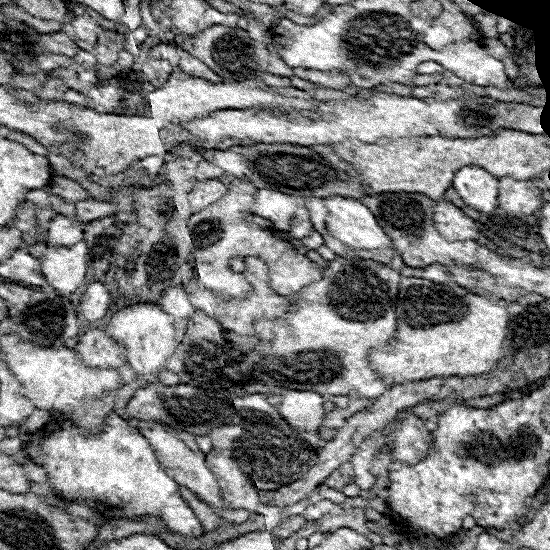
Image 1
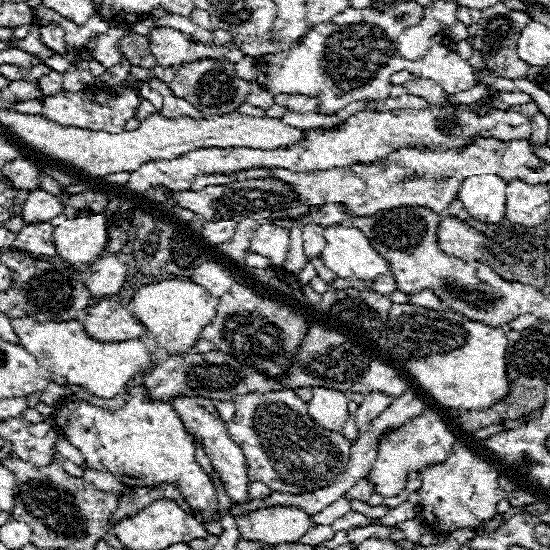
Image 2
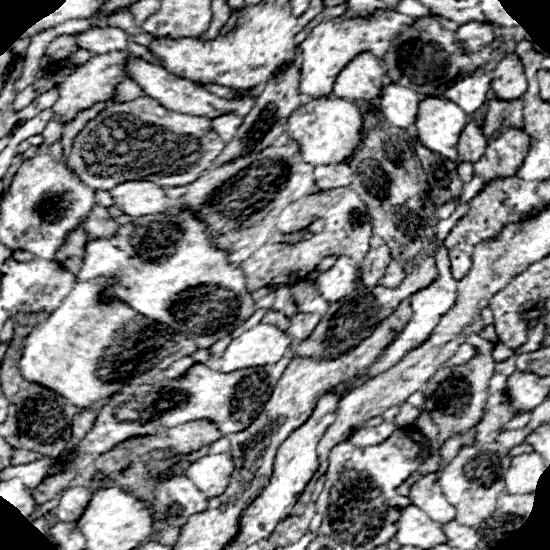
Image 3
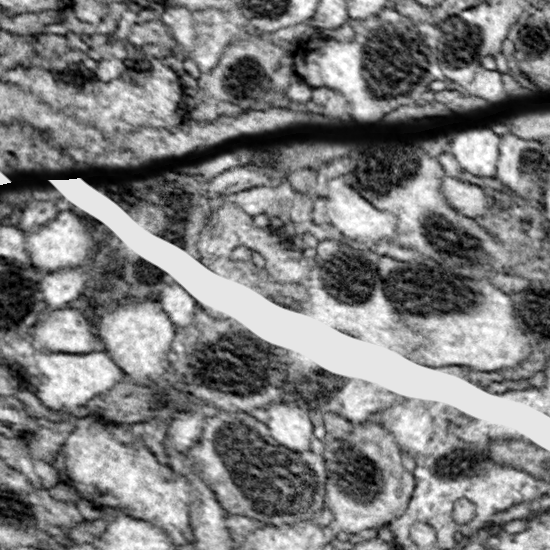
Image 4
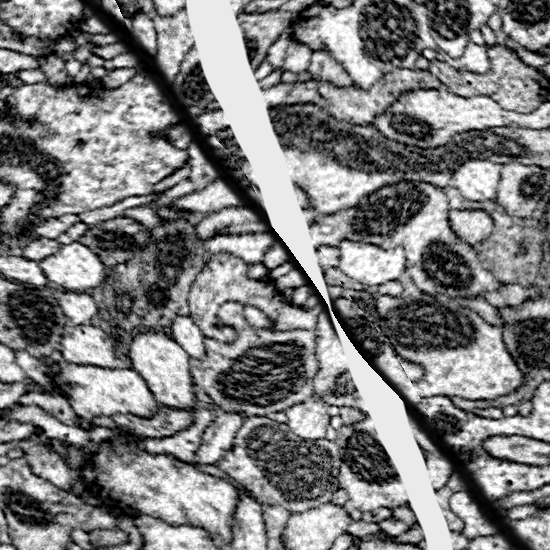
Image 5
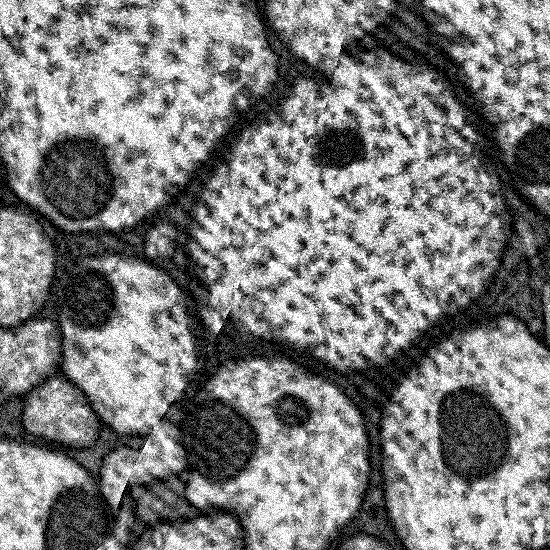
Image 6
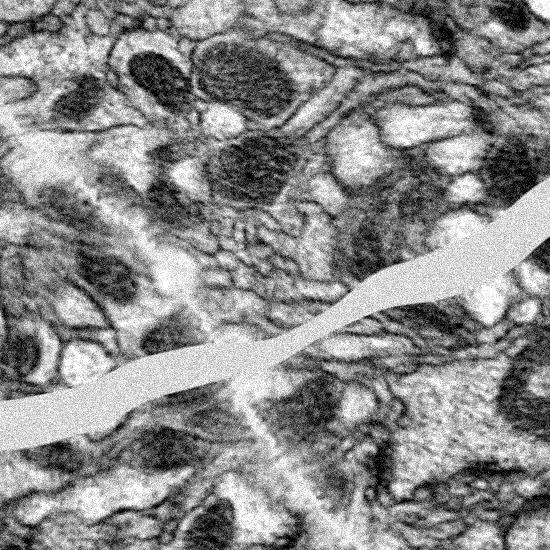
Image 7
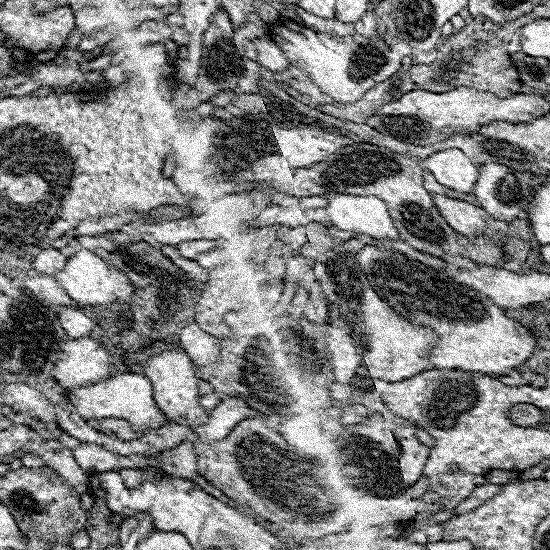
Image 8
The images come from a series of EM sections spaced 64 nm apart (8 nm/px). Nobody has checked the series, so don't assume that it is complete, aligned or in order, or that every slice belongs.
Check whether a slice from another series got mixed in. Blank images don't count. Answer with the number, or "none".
6

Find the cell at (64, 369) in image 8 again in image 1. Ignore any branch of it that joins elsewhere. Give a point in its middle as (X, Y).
(95, 348)

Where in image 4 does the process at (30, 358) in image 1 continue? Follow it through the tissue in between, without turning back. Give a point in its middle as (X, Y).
(62, 382)

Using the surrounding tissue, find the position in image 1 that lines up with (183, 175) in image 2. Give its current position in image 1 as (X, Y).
(206, 134)

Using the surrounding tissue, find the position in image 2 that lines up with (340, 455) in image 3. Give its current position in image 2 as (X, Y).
(330, 110)

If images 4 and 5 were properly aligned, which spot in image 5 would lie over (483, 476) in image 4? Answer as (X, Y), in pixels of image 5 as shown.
(484, 467)

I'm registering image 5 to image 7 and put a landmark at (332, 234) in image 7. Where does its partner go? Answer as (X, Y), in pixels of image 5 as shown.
(195, 301)

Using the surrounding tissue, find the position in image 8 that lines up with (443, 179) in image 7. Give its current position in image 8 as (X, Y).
(98, 335)

